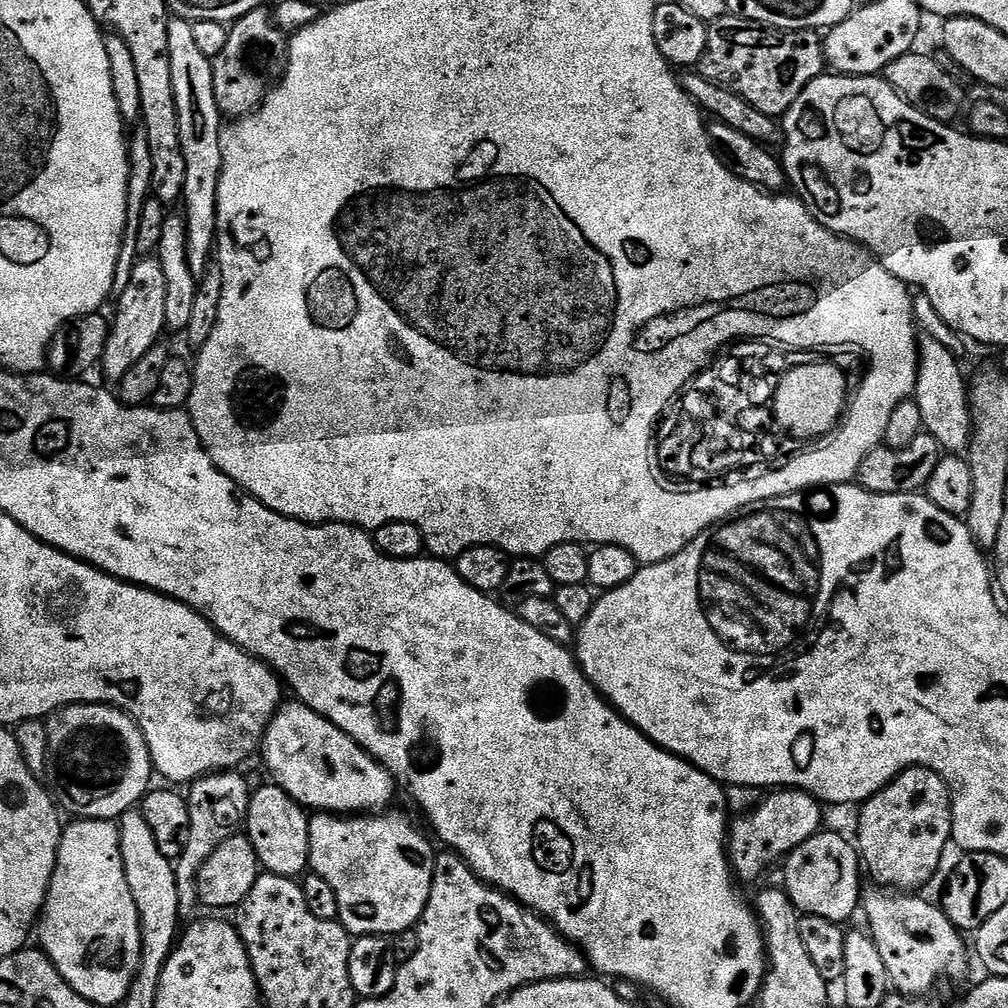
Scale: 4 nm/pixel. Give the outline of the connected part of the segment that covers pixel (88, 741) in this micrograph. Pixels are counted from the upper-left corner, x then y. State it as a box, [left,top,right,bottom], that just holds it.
[46,704,154,822]

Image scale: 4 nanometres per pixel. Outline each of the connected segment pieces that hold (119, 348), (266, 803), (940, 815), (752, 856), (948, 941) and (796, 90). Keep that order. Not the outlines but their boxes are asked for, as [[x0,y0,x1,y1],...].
[[99,259,166,382],[246,783,310,878],[855,768,952,890],[726,790,823,881],[862,892,970,997],[698,14,825,118]]

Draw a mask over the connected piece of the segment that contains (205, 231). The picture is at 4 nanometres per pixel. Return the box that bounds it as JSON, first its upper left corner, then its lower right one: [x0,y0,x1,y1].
[168,20,222,278]

